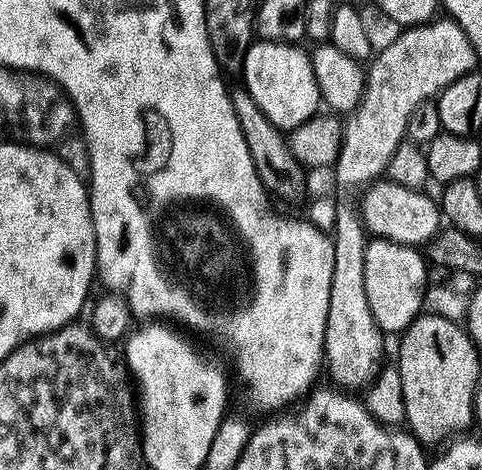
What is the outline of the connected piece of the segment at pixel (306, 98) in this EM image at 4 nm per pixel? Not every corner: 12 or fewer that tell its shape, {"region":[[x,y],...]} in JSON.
{"region":[[256,41],[242,82],[287,133],[321,107],[302,46]]}

